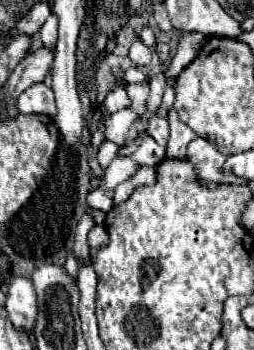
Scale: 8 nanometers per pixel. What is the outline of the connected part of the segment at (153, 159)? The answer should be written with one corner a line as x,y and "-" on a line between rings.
147,136
141,146
135,152
135,162
137,166
145,166
145,164
159,164
165,158
165,148
159,146
151,136

